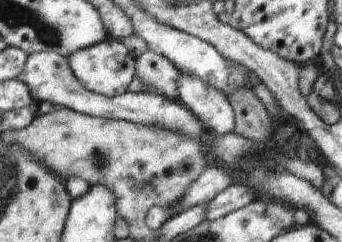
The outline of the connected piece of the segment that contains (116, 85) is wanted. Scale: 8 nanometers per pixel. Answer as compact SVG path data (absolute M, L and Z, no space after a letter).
M110 36L101 43L83 48L68 57L70 68L84 87L109 97L121 95L129 90L132 78L136 76L135 59L122 41Z

